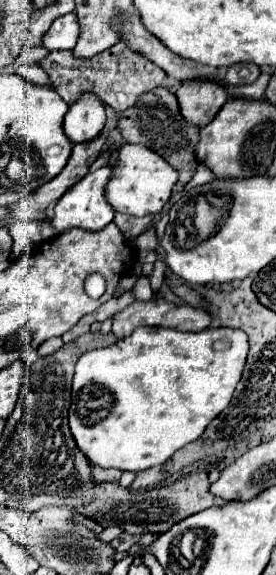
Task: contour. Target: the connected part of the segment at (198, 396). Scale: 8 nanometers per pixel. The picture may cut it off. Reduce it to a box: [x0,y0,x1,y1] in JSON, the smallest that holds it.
[69,327,249,471]

